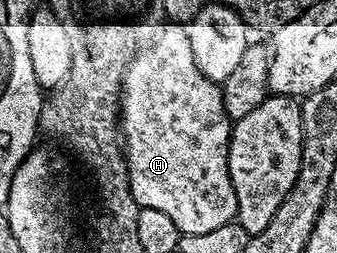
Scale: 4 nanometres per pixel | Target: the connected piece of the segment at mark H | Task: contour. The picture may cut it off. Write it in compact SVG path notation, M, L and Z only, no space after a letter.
M181 24L167 26L155 40L137 51L121 80L119 129L129 169L129 187L138 206L163 212L182 234L212 232L237 216L235 188L229 171L231 119L223 108L220 85L203 76L199 64L195 64L195 56L191 56L188 29Z

